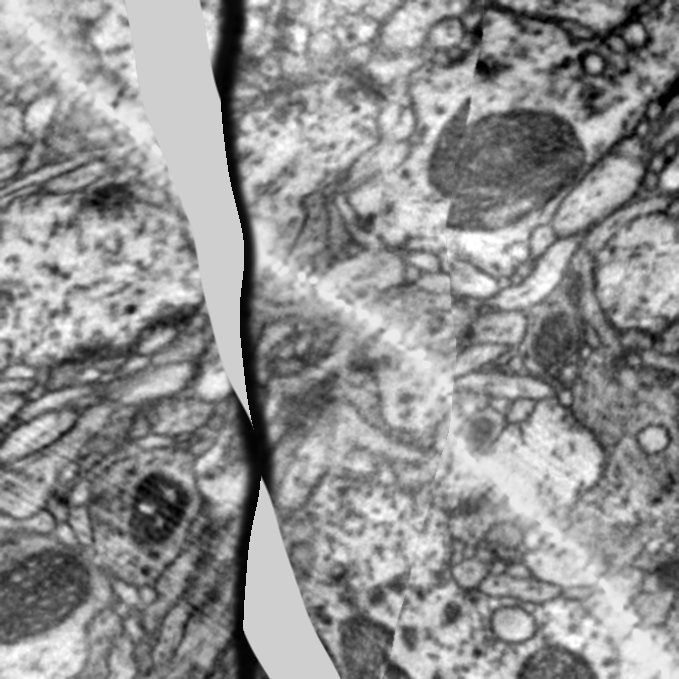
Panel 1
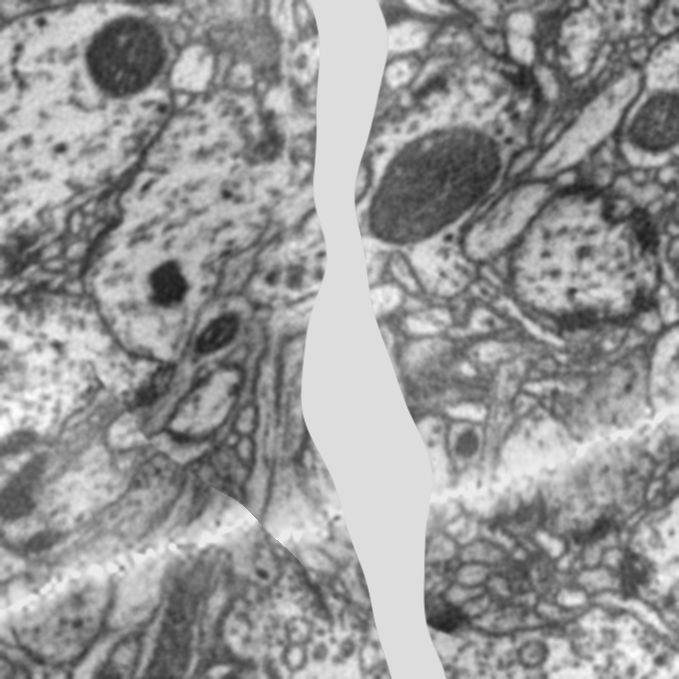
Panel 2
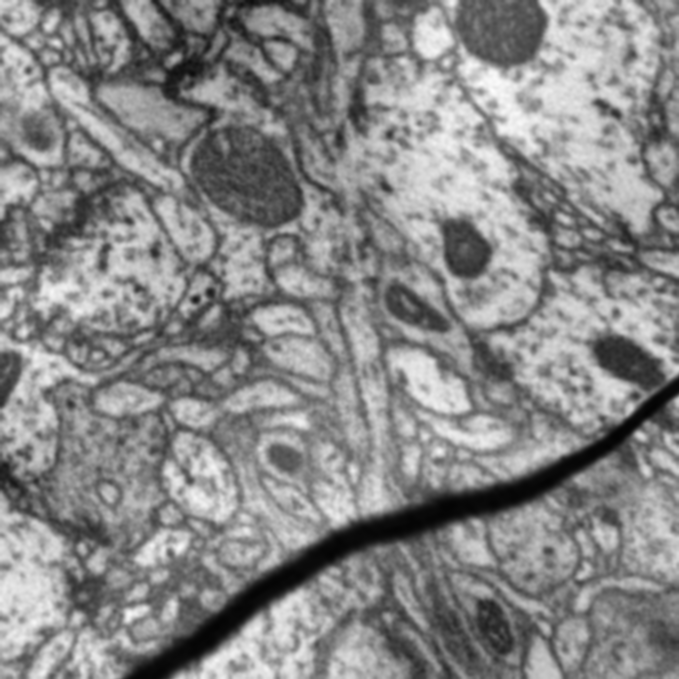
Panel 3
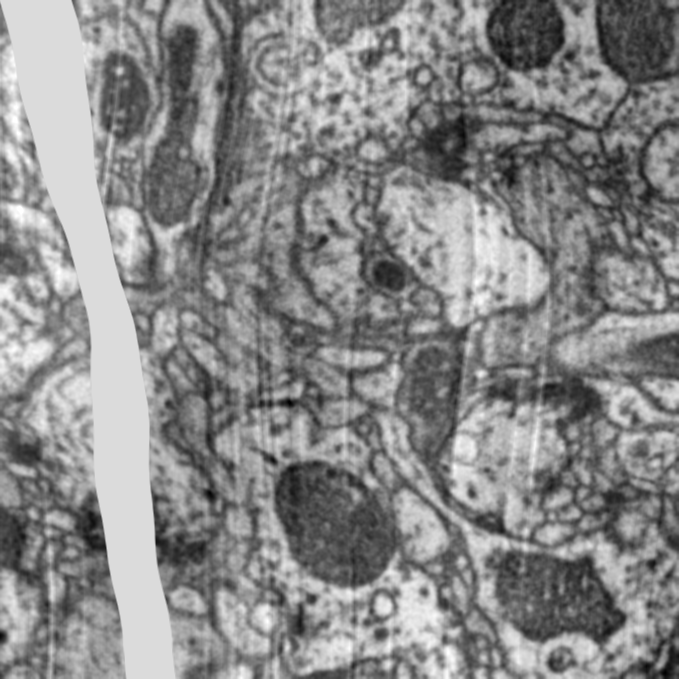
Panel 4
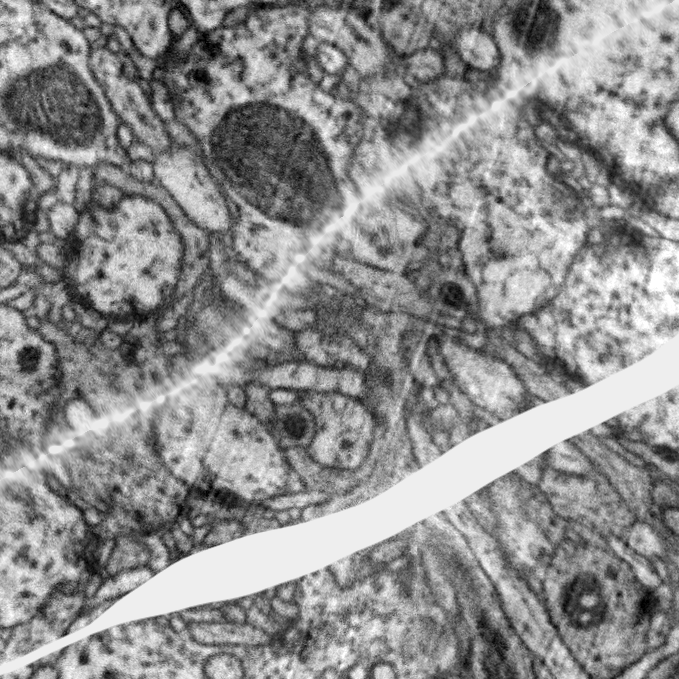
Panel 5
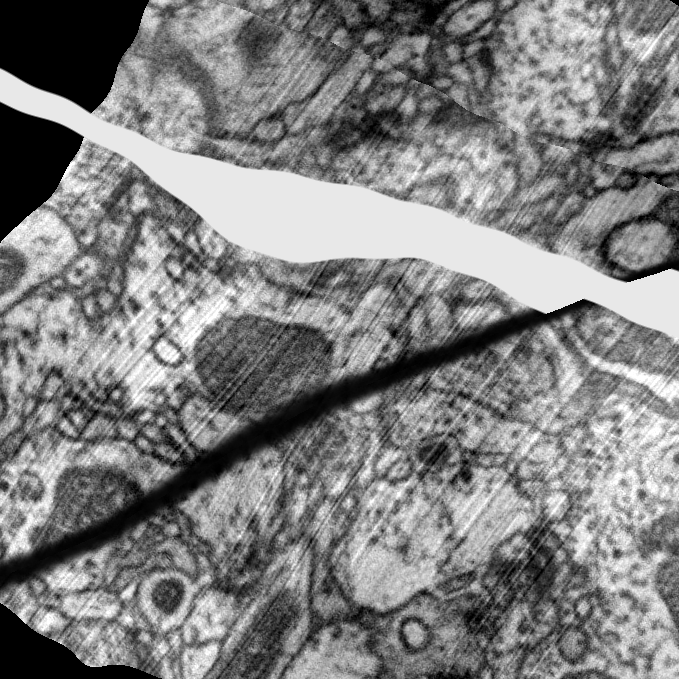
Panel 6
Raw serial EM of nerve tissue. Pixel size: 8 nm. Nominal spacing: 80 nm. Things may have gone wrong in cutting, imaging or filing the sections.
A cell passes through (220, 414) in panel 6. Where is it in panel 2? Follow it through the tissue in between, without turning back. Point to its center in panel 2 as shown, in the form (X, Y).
(497, 231)

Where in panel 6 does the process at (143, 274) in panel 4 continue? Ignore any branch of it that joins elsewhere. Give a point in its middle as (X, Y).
(646, 242)

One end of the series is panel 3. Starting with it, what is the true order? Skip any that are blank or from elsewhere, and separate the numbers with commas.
3, 2, 5, 1, 4, 6

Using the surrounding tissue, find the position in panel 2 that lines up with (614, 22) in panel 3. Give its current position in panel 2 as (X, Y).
(13, 62)

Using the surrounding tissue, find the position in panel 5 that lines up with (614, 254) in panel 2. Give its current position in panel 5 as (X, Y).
(106, 251)

